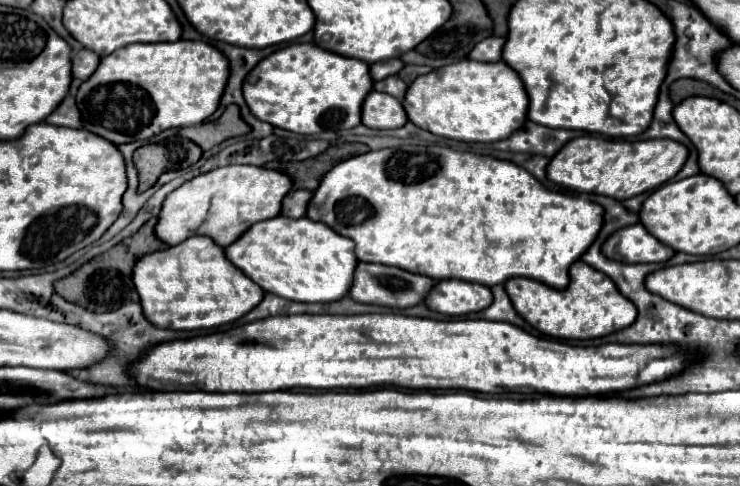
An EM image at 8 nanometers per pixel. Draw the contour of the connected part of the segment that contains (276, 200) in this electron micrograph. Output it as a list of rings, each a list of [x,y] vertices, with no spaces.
[[[226,165],[212,169],[166,197],[156,225],[156,237],[168,245],[178,245],[192,235],[208,235],[220,247],[228,247],[254,223],[280,215],[280,201],[290,189],[292,179],[274,169],[256,165]]]

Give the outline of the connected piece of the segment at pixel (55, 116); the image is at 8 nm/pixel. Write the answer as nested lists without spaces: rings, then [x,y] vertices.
[[[66,97],[58,109],[46,119],[50,125],[62,125],[62,127],[76,127],[80,129],[80,109],[76,107],[76,99],[74,97]]]

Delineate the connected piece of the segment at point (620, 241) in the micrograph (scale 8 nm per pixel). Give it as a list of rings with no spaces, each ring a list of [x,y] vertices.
[[[630,225],[618,229],[602,247],[608,259],[624,263],[666,263],[676,251],[668,245],[660,245],[644,225]]]

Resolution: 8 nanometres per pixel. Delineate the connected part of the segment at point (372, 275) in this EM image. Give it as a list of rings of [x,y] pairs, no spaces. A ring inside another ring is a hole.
[[[360,263],[356,269],[354,285],[352,285],[348,297],[352,297],[358,303],[372,303],[372,305],[384,305],[384,307],[392,307],[392,309],[406,309],[406,307],[420,305],[434,285],[436,285],[436,281],[432,281],[430,277],[408,273],[400,267],[388,267],[388,265],[378,265],[378,263]]]

